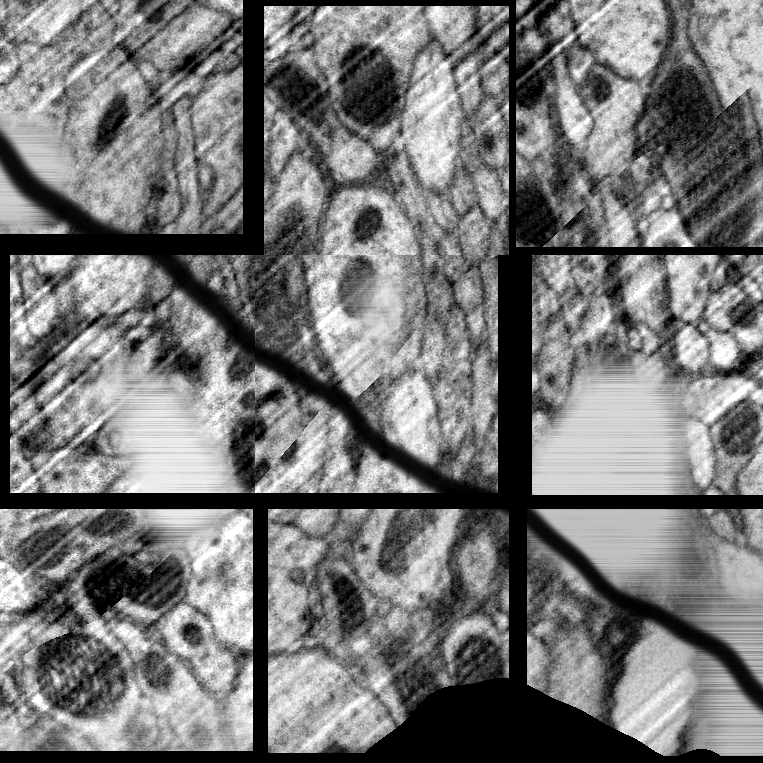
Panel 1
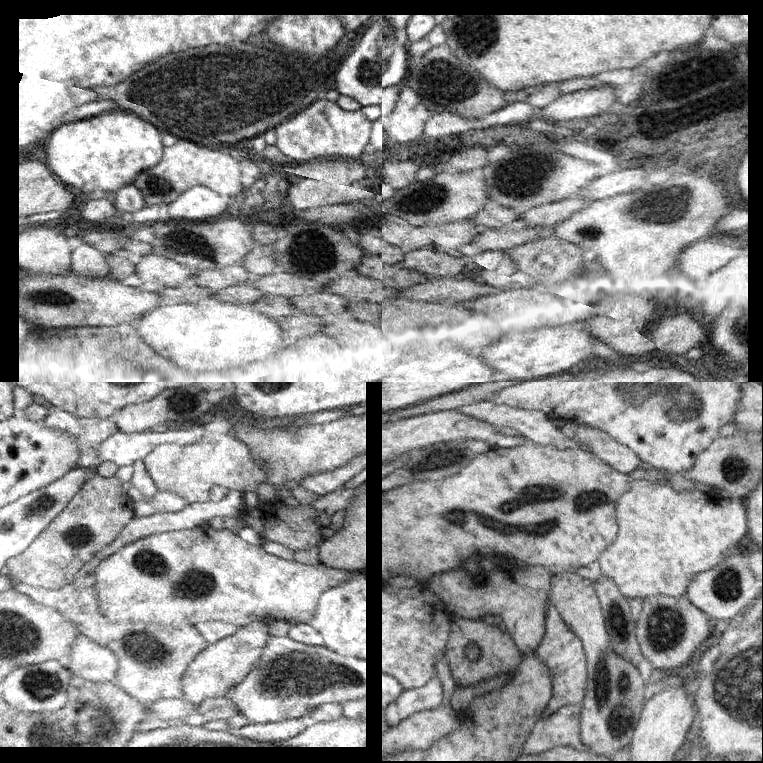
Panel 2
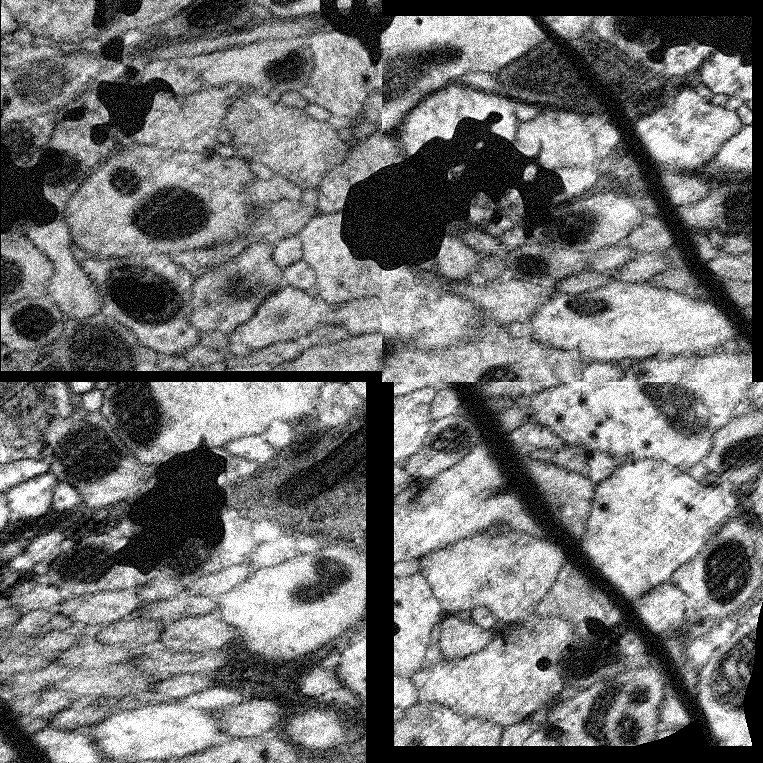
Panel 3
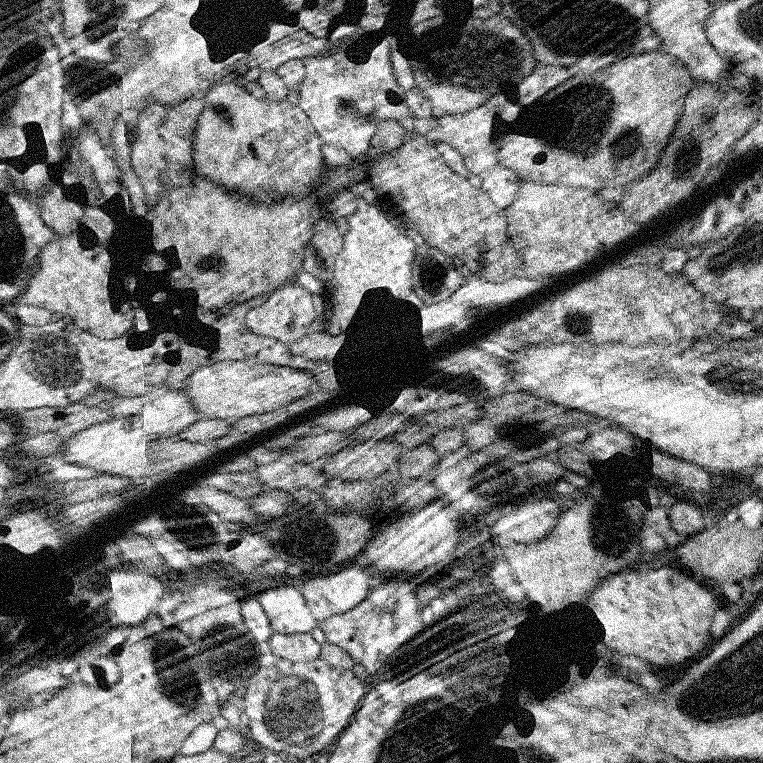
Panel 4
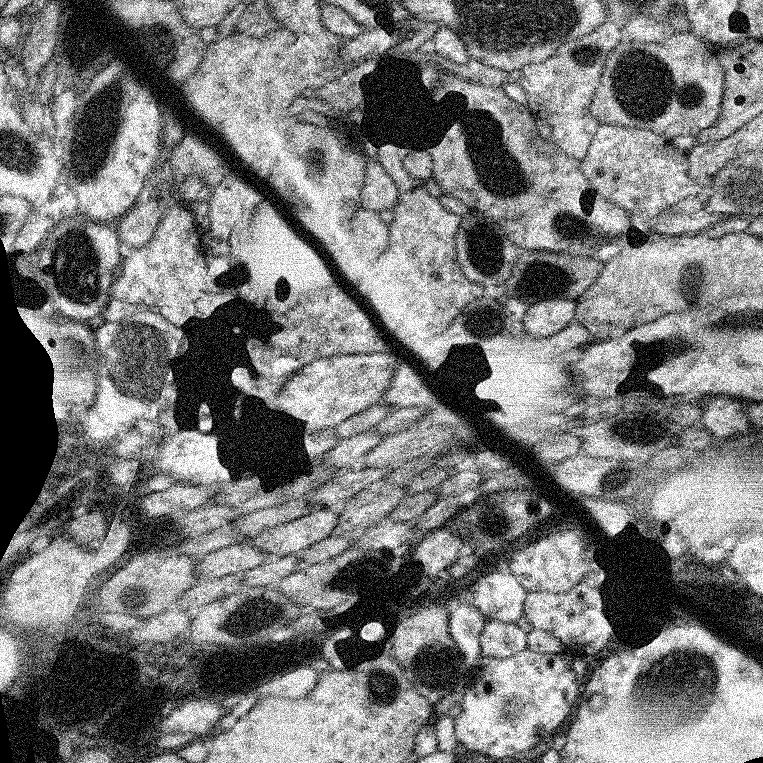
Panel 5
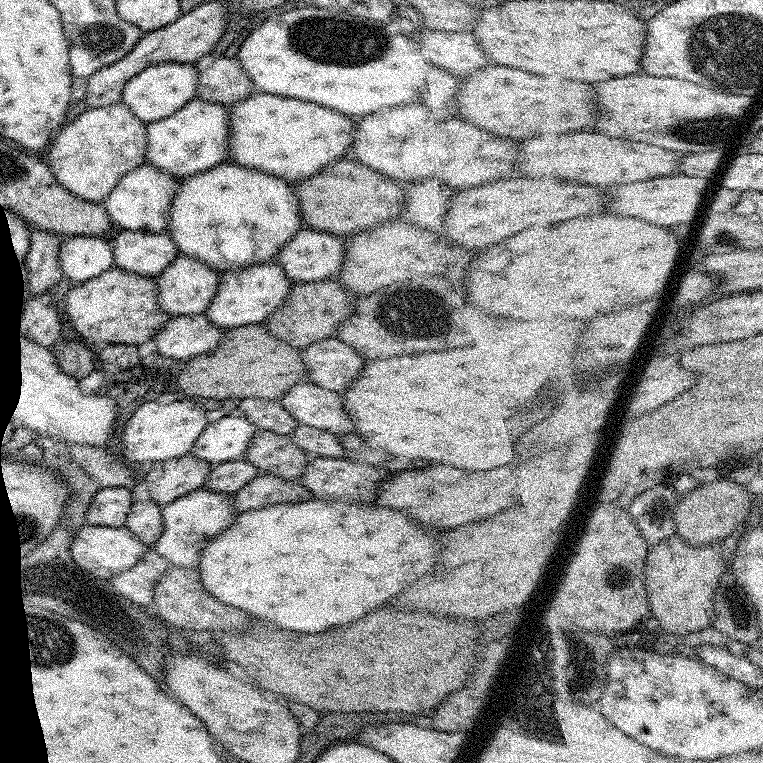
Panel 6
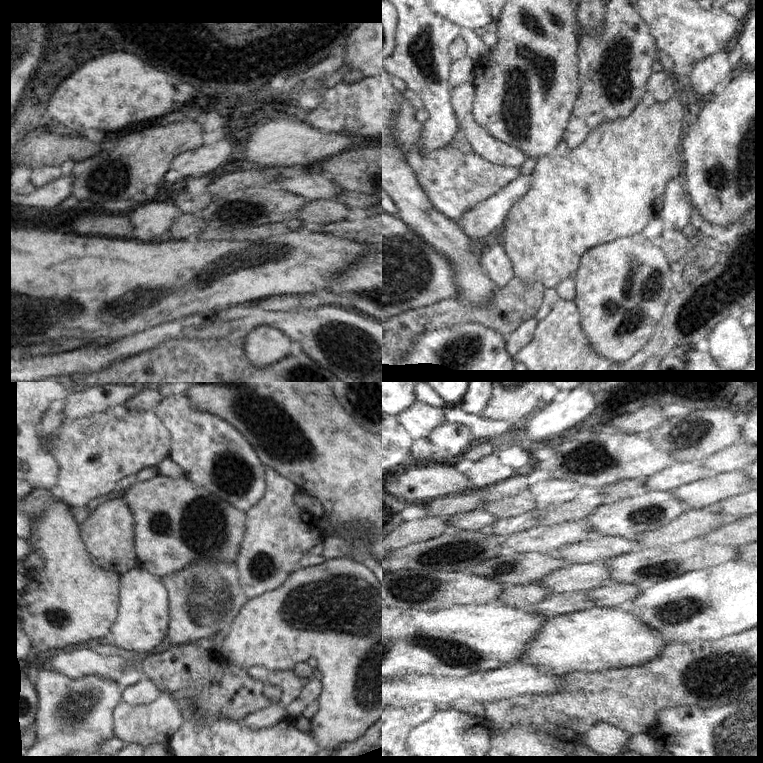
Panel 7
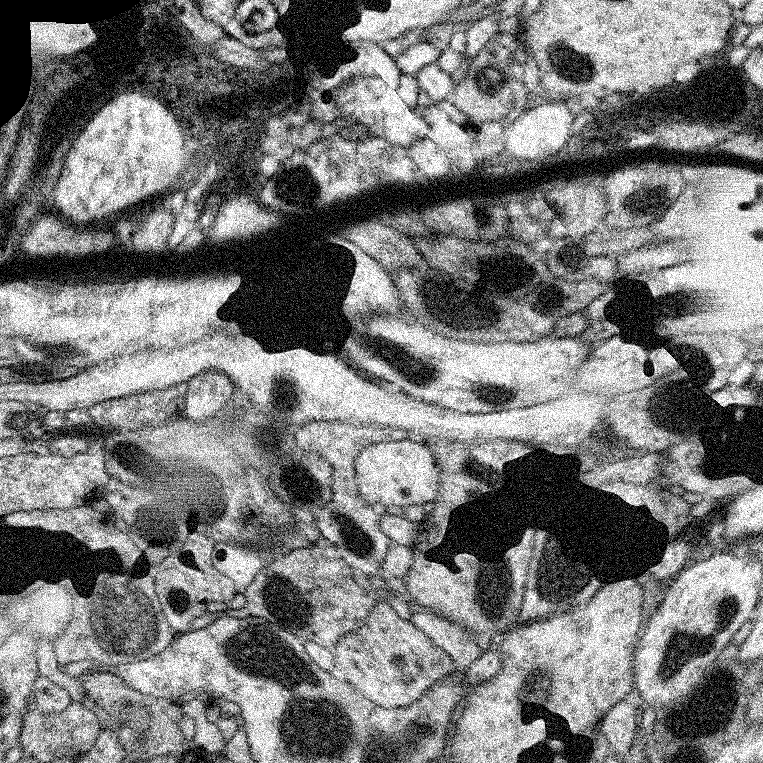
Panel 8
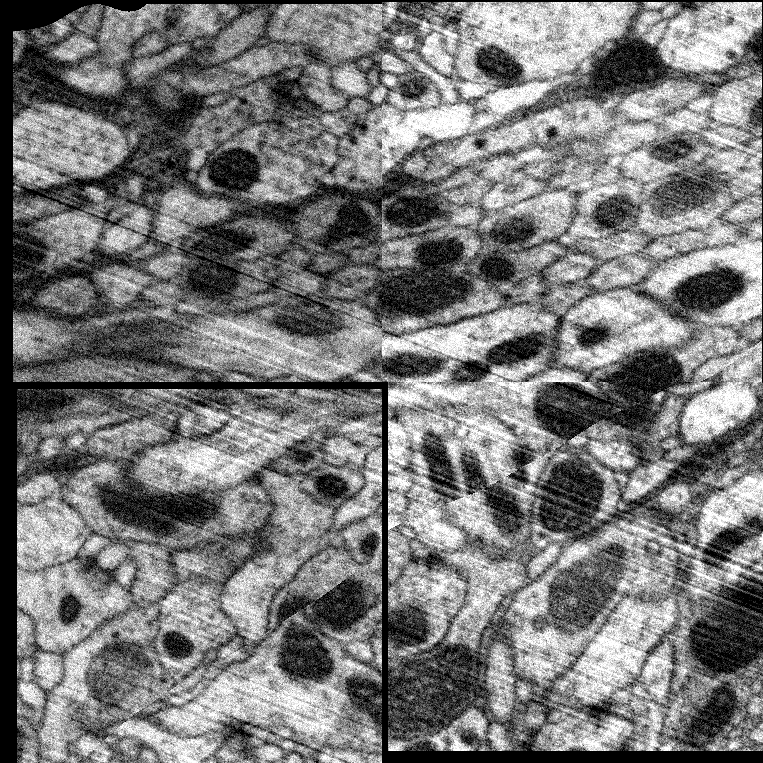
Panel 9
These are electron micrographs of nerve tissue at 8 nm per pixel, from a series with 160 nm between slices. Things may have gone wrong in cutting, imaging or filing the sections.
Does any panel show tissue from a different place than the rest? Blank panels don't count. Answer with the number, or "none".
6

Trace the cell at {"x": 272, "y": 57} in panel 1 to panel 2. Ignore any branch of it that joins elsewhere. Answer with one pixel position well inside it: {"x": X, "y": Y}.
{"x": 91, "y": 433}

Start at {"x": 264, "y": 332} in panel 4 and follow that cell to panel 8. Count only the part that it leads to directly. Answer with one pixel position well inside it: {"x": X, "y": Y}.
{"x": 397, "y": 473}

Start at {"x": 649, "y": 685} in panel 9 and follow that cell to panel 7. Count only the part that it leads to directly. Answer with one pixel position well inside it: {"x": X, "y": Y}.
{"x": 677, "y": 211}

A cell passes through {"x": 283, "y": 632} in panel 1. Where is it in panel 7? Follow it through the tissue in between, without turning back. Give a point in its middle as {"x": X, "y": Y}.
{"x": 687, "y": 34}

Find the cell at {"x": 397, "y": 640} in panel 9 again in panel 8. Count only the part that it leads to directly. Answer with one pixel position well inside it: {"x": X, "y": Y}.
{"x": 385, "y": 668}

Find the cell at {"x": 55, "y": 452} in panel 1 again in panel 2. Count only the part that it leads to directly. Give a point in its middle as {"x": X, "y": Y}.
{"x": 563, "y": 652}

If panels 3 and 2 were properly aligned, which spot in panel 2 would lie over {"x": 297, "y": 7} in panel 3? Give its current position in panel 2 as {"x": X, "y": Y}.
{"x": 279, "y": 402}

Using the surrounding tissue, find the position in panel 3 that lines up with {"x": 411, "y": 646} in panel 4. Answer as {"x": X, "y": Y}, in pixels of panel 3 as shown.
{"x": 644, "y": 106}

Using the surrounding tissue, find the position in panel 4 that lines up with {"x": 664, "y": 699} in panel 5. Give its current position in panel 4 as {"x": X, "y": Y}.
{"x": 428, "y": 741}

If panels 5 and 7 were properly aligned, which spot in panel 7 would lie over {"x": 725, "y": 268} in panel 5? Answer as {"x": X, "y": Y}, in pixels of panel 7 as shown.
{"x": 122, "y": 367}

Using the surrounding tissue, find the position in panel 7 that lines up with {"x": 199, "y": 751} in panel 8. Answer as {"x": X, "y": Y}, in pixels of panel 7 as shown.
{"x": 283, "y": 715}

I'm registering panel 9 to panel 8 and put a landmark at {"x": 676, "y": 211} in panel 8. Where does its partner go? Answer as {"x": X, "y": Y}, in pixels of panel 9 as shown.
{"x": 627, "y": 216}

